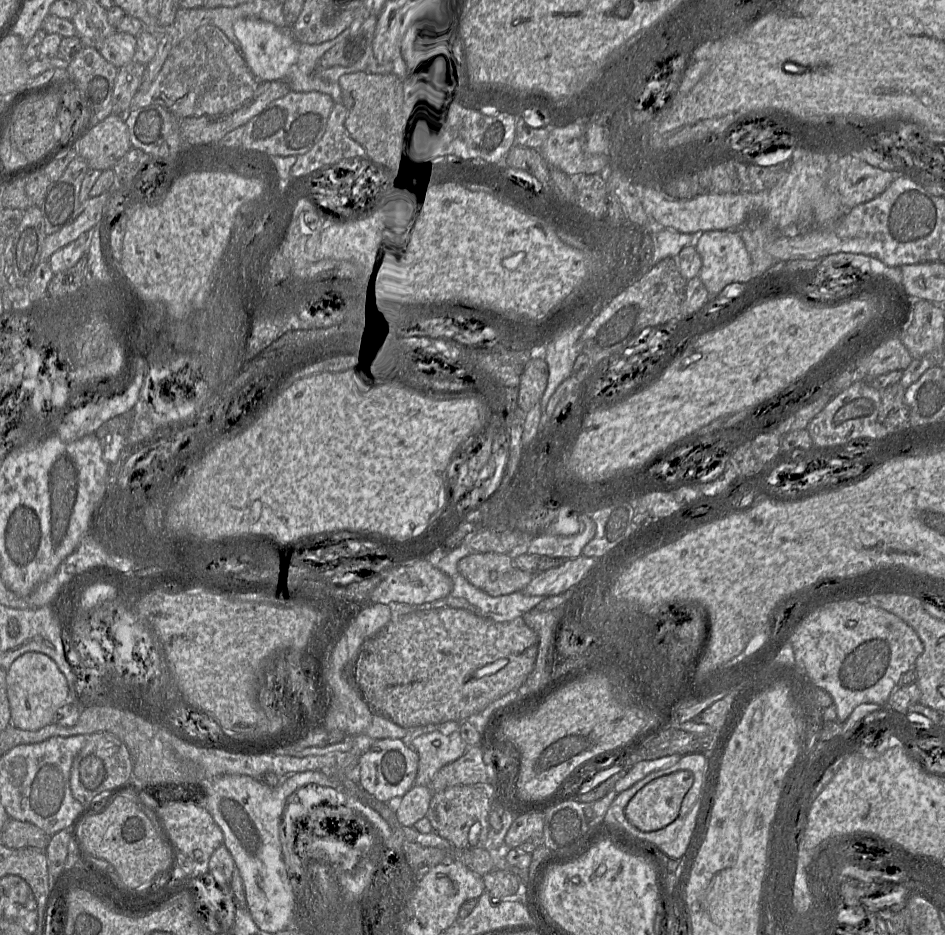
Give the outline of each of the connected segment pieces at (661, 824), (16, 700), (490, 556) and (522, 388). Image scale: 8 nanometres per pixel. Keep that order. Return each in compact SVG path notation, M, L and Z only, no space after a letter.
M685 770L663 775L650 781L628 801L624 810L626 818L644 832L656 831L666 827L679 817L682 801L693 782L692 772Z
M39 652L19 656L7 671L6 684L11 725L21 730L36 731L54 723L57 710L70 701L65 675L50 657Z
M495 552L462 558L458 571L470 584L493 597L522 591L534 576L516 568L508 554Z
M530 359L524 367L517 387L517 406L523 412L529 412L540 401L547 381L548 366L545 359Z

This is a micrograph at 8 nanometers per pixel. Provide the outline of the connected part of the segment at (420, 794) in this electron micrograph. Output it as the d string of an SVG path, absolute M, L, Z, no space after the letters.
M413 786L403 797L396 811L402 826L413 827L426 816L432 793L427 786Z

